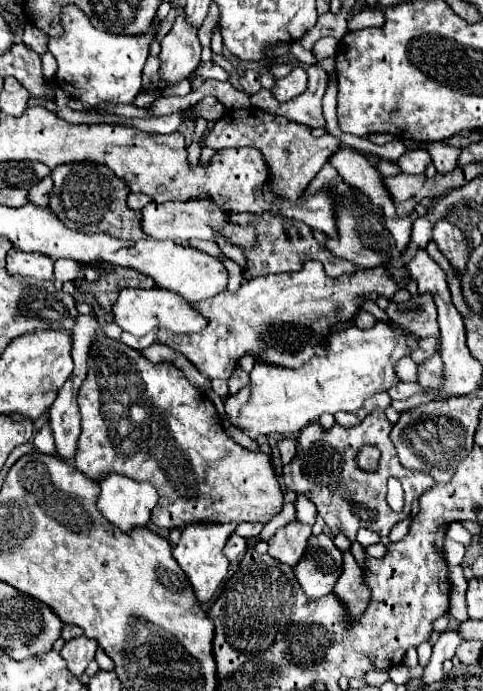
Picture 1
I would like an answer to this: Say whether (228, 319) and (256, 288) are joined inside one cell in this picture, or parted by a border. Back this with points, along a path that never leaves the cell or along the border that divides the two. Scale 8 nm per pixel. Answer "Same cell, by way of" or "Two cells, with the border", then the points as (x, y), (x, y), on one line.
Same cell, by way of (221, 312)

